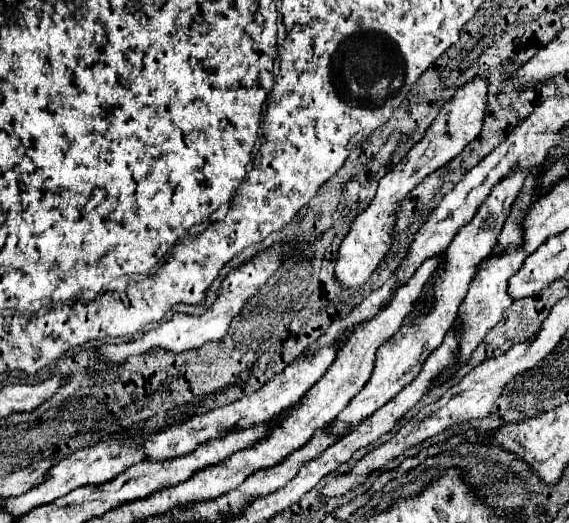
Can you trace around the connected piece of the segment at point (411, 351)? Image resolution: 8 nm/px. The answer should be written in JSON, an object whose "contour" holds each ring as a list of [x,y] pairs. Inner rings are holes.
{"contour":[[[514,171],[512,175],[508,175],[508,179],[498,183],[496,189],[492,189],[492,195],[482,203],[480,211],[474,215],[472,223],[468,223],[468,227],[462,227],[458,231],[456,239],[446,249],[448,267],[444,267],[444,283],[440,283],[440,287],[436,287],[436,307],[432,307],[432,315],[428,315],[428,319],[422,319],[420,323],[416,323],[416,331],[412,331],[412,335],[404,335],[404,339],[400,339],[400,343],[386,343],[386,345],[378,347],[374,371],[372,371],[368,383],[348,403],[348,407],[336,417],[336,421],[326,429],[330,435],[334,435],[336,439],[342,439],[350,431],[354,431],[368,415],[372,415],[376,409],[380,409],[384,403],[388,403],[388,399],[392,399],[392,395],[396,395],[396,391],[400,391],[400,387],[408,385],[416,377],[416,371],[420,371],[420,363],[424,363],[424,359],[430,355],[430,351],[436,349],[436,345],[440,345],[444,341],[444,335],[454,325],[454,321],[458,317],[458,309],[468,293],[468,285],[472,281],[472,275],[476,273],[476,263],[480,263],[480,259],[484,259],[484,255],[488,255],[488,251],[492,251],[492,243],[496,243],[496,235],[500,233],[504,219],[508,217],[510,205],[516,199],[520,187],[524,185],[524,175],[528,175],[528,171]]]}

